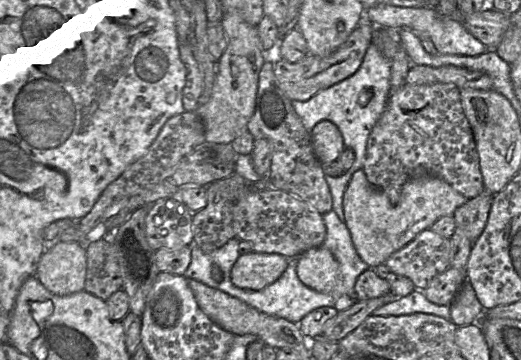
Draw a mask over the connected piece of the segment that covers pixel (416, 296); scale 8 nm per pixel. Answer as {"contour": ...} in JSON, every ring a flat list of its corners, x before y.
{"contour":[[422,290,387,303,373,311,372,316,400,316,412,313,427,313,450,320,450,306,430,302]]}

